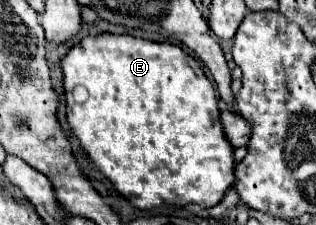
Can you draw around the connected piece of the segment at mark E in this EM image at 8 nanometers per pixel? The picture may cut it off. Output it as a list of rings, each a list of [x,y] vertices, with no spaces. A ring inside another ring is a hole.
[[[102,33],[96,37],[86,37],[86,39],[82,39],[80,45],[72,47],[62,61],[62,69],[64,69],[64,87],[66,87],[66,117],[68,117],[72,131],[80,139],[88,157],[92,159],[92,163],[110,179],[110,183],[132,205],[136,205],[138,209],[154,209],[154,207],[160,207],[160,203],[170,203],[170,205],[178,205],[178,207],[184,207],[190,203],[196,203],[200,207],[214,207],[222,201],[226,189],[236,181],[234,149],[228,145],[228,139],[224,137],[224,129],[220,125],[220,109],[218,109],[216,89],[208,81],[200,63],[194,57],[190,57],[180,47],[170,45],[170,43],[154,43],[154,41],[146,41],[146,39],[138,39],[138,37],[130,37],[130,35]]]

